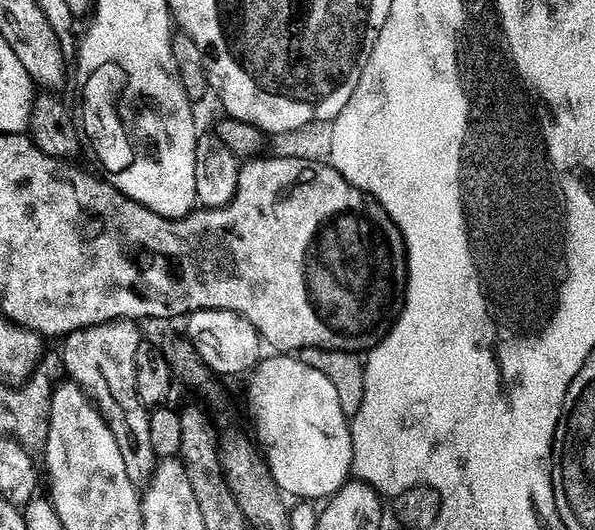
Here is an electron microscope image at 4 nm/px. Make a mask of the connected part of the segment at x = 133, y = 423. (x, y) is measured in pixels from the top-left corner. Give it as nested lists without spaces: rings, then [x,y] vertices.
[[[113,320],[109,324],[96,324],[93,328],[84,328],[78,332],[72,332],[64,337],[65,344],[65,368],[70,372],[72,383],[78,384],[96,404],[101,411],[101,417],[107,422],[115,442],[119,442],[119,454],[123,454],[123,462],[127,466],[127,474],[131,474],[131,482],[138,486],[148,485],[153,477],[159,457],[151,446],[151,426],[149,425],[150,413],[137,396],[137,355],[139,346],[143,342],[143,336],[136,323],[132,320]]]

